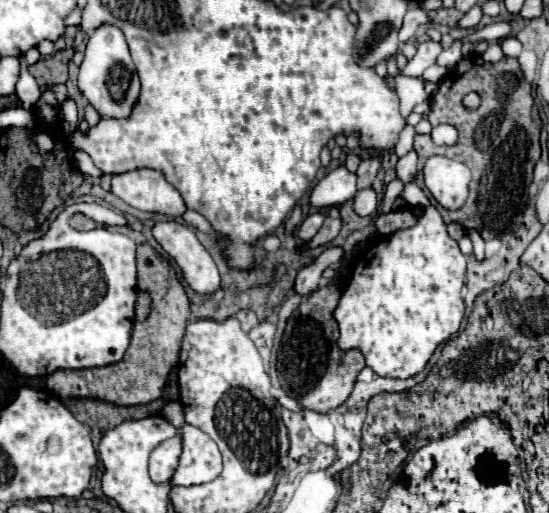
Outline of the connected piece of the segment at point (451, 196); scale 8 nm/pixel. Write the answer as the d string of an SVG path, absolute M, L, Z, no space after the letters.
M438 156L424 166L424 178L434 200L446 210L460 210L468 198L470 170L466 164Z

